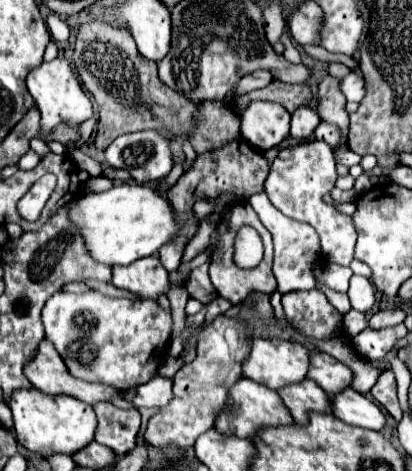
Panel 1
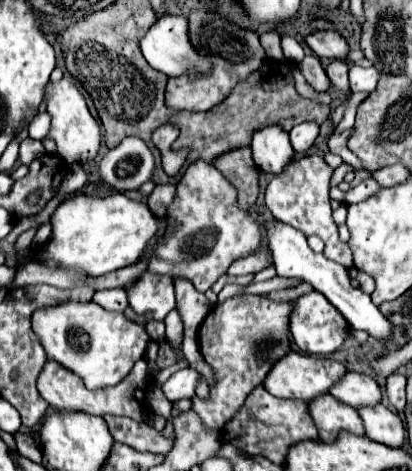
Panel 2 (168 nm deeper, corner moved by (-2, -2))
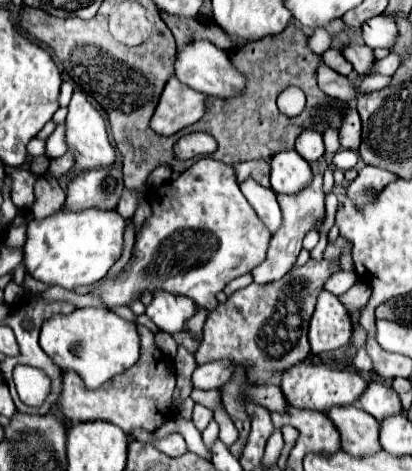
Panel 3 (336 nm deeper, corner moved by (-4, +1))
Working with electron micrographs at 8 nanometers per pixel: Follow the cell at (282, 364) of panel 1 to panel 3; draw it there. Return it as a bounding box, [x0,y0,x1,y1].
[280,361,366,413]

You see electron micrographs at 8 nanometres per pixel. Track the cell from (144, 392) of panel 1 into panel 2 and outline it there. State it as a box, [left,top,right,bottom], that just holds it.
[162,368,202,402]

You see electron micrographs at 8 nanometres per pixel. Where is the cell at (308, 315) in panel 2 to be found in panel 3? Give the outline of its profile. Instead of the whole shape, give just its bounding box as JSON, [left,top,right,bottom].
[308,289,352,355]

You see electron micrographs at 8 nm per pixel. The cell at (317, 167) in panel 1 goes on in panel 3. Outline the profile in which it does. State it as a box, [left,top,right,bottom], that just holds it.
[252,173,326,283]

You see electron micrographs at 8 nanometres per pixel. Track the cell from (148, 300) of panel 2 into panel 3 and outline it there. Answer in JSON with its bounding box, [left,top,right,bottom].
[146,291,196,333]

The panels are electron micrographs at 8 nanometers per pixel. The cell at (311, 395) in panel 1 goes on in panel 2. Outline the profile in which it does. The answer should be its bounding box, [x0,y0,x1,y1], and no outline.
[308,394,366,444]

